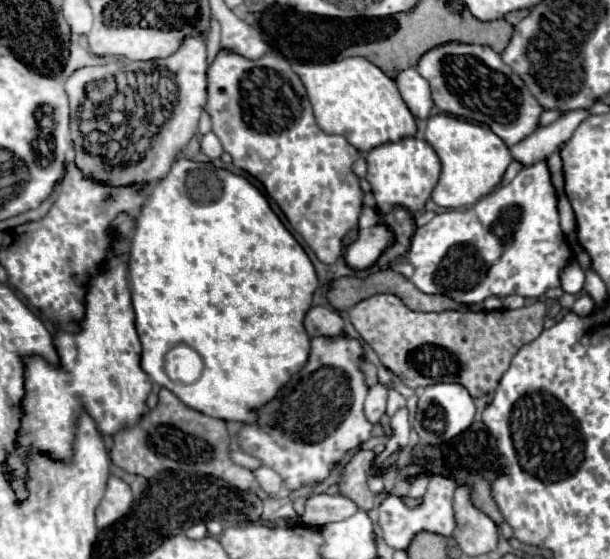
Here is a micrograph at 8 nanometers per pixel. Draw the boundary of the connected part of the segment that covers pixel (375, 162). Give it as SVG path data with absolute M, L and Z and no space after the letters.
M407 137L397 143L385 143L367 153L367 181L377 201L377 209L385 215L393 207L405 207L411 213L425 209L433 187L439 181L441 163L433 147L417 137Z

